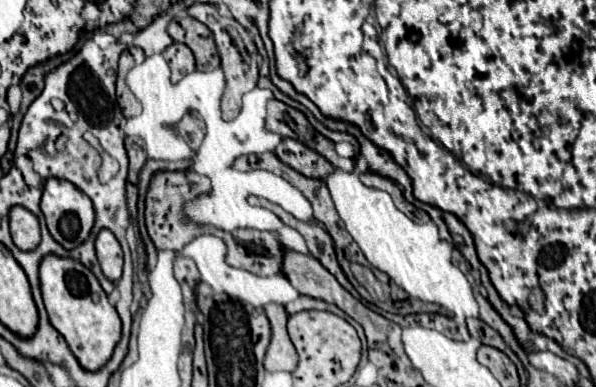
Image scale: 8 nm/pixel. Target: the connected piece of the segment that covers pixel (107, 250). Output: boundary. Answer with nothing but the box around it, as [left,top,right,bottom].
[95,230,123,282]

